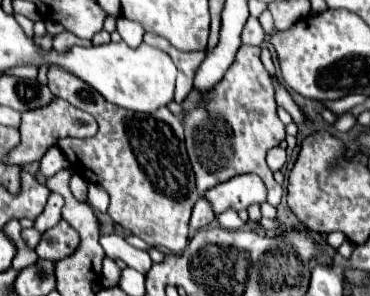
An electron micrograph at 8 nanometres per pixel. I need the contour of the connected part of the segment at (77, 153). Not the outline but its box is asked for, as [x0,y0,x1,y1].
[48,67,202,253]

